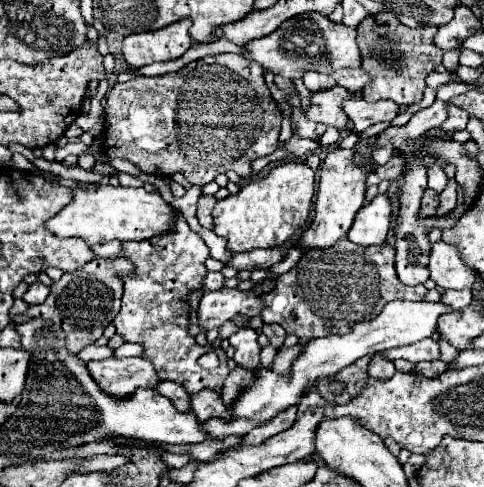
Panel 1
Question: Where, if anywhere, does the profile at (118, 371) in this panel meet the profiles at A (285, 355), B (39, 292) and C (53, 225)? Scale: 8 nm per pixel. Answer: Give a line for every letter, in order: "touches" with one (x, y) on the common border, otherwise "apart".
A: apart
B: apart
C: apart

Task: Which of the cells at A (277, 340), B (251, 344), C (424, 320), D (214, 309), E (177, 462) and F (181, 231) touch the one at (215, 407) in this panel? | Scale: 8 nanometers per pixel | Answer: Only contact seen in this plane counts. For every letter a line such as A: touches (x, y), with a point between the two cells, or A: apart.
A: apart
B: apart
C: touches (216, 416)
D: apart
E: apart
F: touches (205, 387)

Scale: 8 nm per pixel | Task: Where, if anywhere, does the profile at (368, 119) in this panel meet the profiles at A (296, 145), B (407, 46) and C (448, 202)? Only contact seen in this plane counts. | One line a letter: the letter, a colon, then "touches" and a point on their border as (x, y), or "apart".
A: apart
B: touches (377, 100)
C: apart

